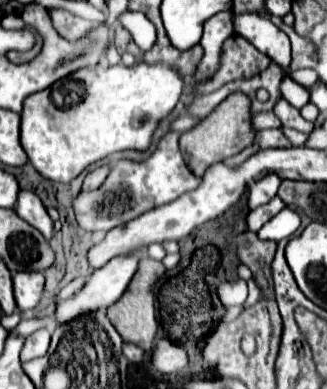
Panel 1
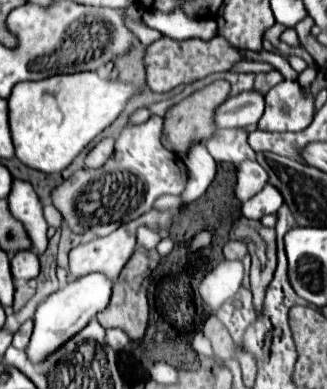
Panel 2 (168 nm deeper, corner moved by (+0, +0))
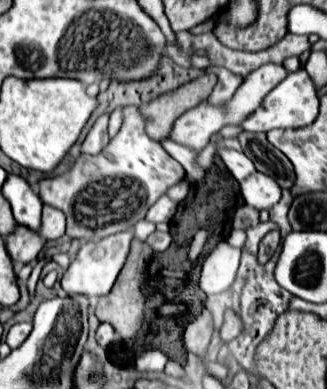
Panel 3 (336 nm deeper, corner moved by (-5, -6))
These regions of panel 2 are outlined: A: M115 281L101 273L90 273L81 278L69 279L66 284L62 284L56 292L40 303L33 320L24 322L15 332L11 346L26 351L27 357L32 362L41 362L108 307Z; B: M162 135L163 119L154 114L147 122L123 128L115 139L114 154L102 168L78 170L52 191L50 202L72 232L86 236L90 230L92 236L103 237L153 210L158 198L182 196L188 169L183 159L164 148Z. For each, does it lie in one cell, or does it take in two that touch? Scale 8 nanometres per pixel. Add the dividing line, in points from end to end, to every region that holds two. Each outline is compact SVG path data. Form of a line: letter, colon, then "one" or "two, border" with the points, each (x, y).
A: two, border (33, 320), (33, 330), (25, 350)
B: one

